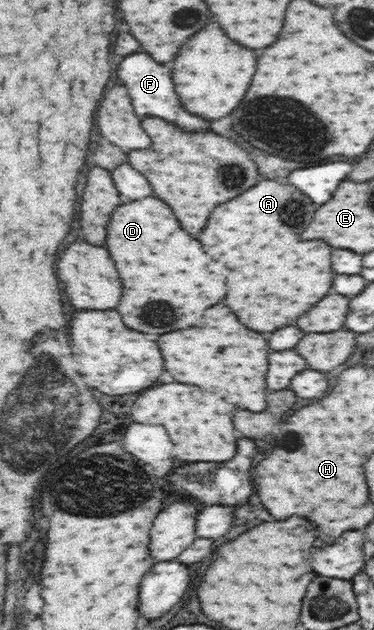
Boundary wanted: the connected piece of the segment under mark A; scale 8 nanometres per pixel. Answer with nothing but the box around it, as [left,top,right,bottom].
[198,179,334,333]

